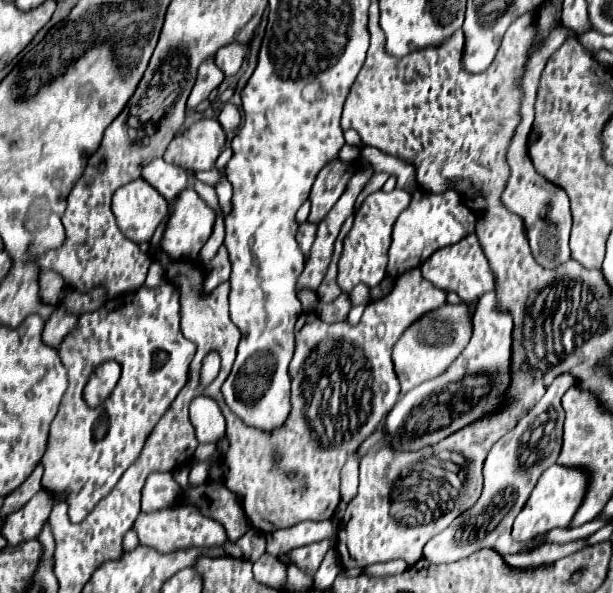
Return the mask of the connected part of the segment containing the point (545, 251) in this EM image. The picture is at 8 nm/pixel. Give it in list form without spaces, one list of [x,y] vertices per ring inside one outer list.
[[[557,25],[539,45],[537,49],[531,53],[529,57],[529,67],[525,67],[525,103],[521,103],[521,123],[513,135],[513,143],[509,147],[509,167],[511,167],[511,177],[507,183],[507,189],[503,193],[503,205],[511,211],[517,213],[523,223],[525,223],[525,233],[533,251],[535,261],[541,267],[557,267],[561,263],[565,263],[567,259],[571,259],[571,251],[569,251],[569,231],[571,231],[571,211],[569,211],[569,197],[567,193],[549,183],[545,177],[541,177],[533,163],[531,157],[527,153],[527,141],[529,141],[529,131],[531,131],[531,123],[535,117],[535,97],[537,97],[537,89],[539,89],[539,79],[543,73],[543,67],[547,63],[547,59],[551,57],[551,53],[555,53],[565,39],[569,37],[569,31],[563,25]]]

